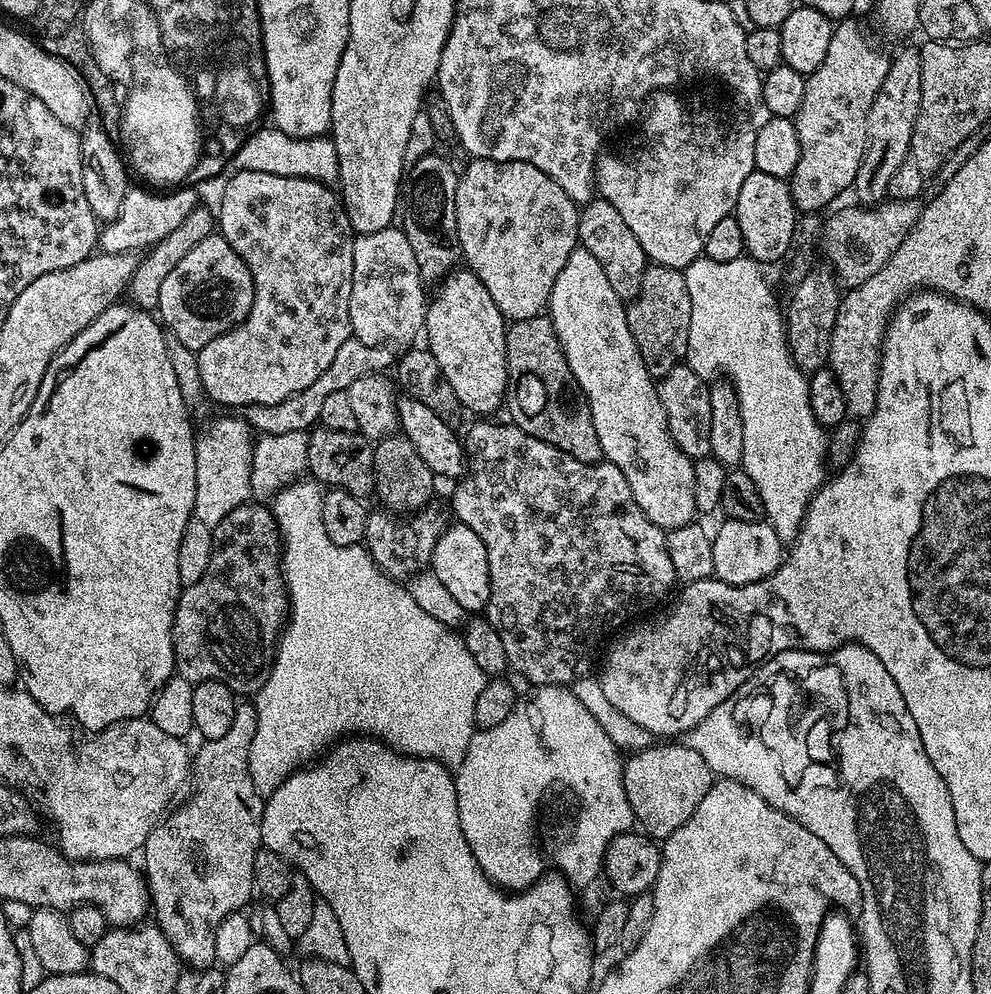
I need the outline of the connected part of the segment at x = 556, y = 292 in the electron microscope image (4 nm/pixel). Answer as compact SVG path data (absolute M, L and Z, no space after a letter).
M578 246L570 258L566 258L566 266L554 282L546 312L552 318L552 325L566 354L566 362L588 399L594 430L598 430L598 442L602 442L604 460L622 470L630 486L630 494L634 494L634 502L638 502L651 524L667 530L693 523L695 516L692 515L698 512L694 461L676 445L668 433L666 410L660 401L658 384L646 370L642 354L630 334L625 301L614 294L610 281L606 279L606 270L602 270L594 254Z

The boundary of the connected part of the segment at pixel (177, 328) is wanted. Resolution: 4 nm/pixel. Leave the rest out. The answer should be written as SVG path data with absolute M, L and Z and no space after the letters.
M213 234L202 238L174 270L162 282L162 294L158 309L163 327L179 338L182 346L200 352L214 338L226 334L231 328L237 328L250 314L254 302L254 282L246 262L238 258L234 246L226 238Z

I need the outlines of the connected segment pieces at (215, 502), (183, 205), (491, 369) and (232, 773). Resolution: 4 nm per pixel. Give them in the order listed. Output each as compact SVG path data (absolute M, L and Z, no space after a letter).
M220 416L196 438L196 493L194 494L195 519L215 528L230 510L249 503L252 492L252 436L254 429L247 420L236 416Z
M136 186L129 187L126 198L122 198L122 210L118 210L118 218L107 221L98 232L98 248L100 252L118 254L119 252L137 253L157 244L170 230L175 230L198 207L197 189L192 186L180 186L168 190L165 196L151 196Z
M471 270L460 271L453 271L443 285L445 288L433 300L431 297L423 331L426 336L428 332L427 347L438 358L446 382L454 386L461 409L492 414L488 412L505 403L508 391L506 321L480 279Z
M237 703L234 710L234 723L222 738L204 740L201 748L195 749L190 760L190 780L196 783L192 797L167 818L153 828L142 849L143 871L146 873L151 903L154 905L155 923L160 933L170 942L185 965L195 970L203 970L216 964L214 954L214 934L231 912L239 912L248 899L253 899L254 854L260 849L260 823L264 813L265 797L254 790L254 778L250 778L248 755L250 742L254 742L256 729L255 703Z

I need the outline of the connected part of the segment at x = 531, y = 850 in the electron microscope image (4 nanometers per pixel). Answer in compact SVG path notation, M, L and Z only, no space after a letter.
M546 684L533 687L528 691L532 692L526 693L525 696L523 693L517 699L514 710L510 710L510 718L506 718L506 722L498 722L498 726L481 728L472 733L464 760L454 772L460 829L478 864L491 877L494 884L505 890L528 888L549 871L548 864L553 864L556 867L553 869L563 873L573 885L588 884L596 875L598 877L601 875L604 851L609 841L620 833L629 831L634 824L630 802L626 798L622 753L614 746L614 742L610 742L610 734L606 734L606 730L598 726L598 718L594 718L594 714L590 714L590 710L572 693L571 687Z

